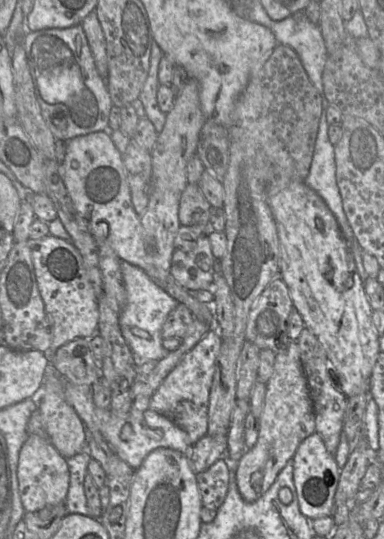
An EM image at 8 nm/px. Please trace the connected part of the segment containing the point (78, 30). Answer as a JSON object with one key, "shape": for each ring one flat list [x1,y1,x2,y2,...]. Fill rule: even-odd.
{"shape":[[82,25,27,32,23,46,41,115,54,138,67,141,77,136,106,131,113,104,106,80,97,71]]}

